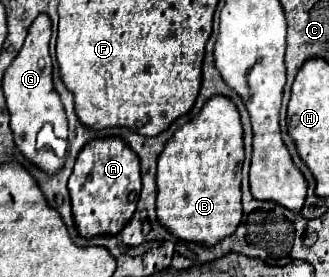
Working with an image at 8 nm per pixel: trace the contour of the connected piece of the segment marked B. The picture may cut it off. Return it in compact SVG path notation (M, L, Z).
M225 96L211 98L199 116L181 126L169 140L157 162L157 220L179 240L215 246L231 236L243 218L241 208L241 166L243 166L243 128L235 104Z

